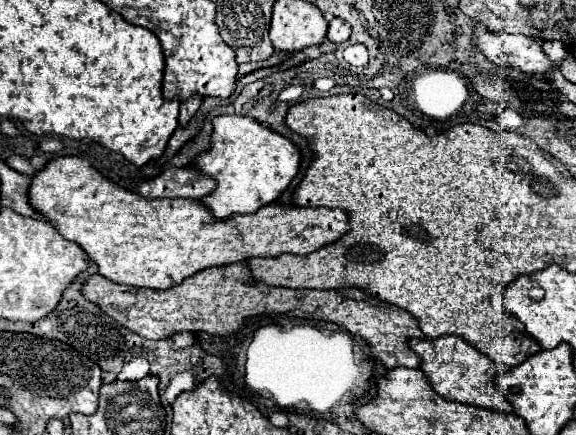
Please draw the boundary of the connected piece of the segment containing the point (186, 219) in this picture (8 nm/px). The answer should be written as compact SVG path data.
M60 156L50 160L46 168L36 172L30 186L32 206L50 220L50 224L70 242L76 242L96 264L98 272L112 282L168 290L180 284L184 278L212 266L226 266L256 256L298 254L306 256L340 240L348 232L348 214L340 208L302 208L302 206L262 206L254 214L234 214L224 220L216 220L200 200L192 198L144 198L132 190L126 190L112 180L104 178L90 162L78 156Z

